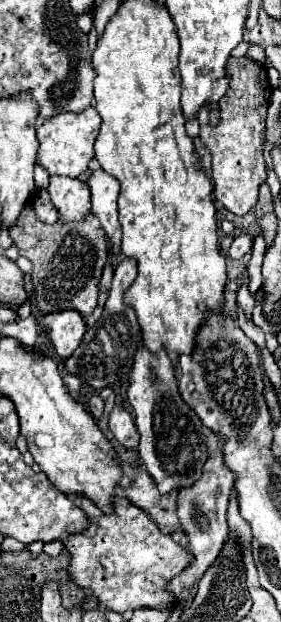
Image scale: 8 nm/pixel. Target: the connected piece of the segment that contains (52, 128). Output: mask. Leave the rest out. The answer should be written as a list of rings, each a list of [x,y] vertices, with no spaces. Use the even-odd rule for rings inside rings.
[[[86,107],[82,113],[62,113],[52,119],[42,121],[36,131],[38,131],[38,161],[46,167],[50,175],[68,175],[68,177],[78,177],[88,169],[88,163],[94,157],[94,141],[100,131],[100,115],[94,107]]]

